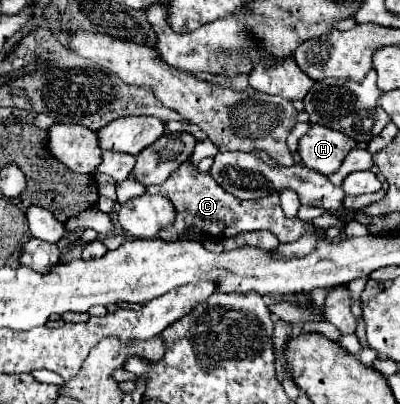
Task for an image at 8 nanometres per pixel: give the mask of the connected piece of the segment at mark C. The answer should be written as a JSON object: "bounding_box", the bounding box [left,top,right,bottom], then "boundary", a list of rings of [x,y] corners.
{"bounding_box":[148,162,314,244],"boundary":[[[184,162],[176,172],[172,172],[166,182],[158,186],[148,186],[148,192],[162,194],[168,200],[172,200],[177,212],[175,222],[166,228],[168,230],[160,232],[161,238],[166,241],[182,239],[180,237],[188,231],[186,229],[202,230],[202,234],[208,238],[226,238],[234,232],[240,234],[240,232],[254,232],[254,230],[270,230],[284,244],[284,242],[298,240],[304,232],[308,232],[308,228],[314,228],[312,224],[302,222],[298,218],[288,220],[280,208],[278,194],[268,194],[268,198],[260,198],[260,200],[238,200],[234,194],[222,190],[212,180],[212,176],[208,176],[208,172],[198,172],[198,168],[190,166],[188,162]]]}

